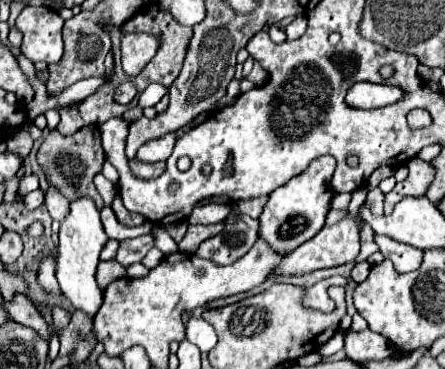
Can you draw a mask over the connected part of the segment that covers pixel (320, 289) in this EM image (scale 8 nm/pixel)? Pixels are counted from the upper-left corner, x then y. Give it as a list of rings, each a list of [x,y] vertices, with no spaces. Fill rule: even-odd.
[[[332,276],[332,278],[326,278],[326,280],[320,280],[316,282],[314,286],[310,286],[304,294],[304,300],[302,300],[302,306],[304,308],[314,308],[314,310],[320,310],[320,312],[332,312],[334,310],[334,300],[328,296],[328,288],[332,284],[340,284],[340,286],[346,286],[346,278],[342,276]]]

